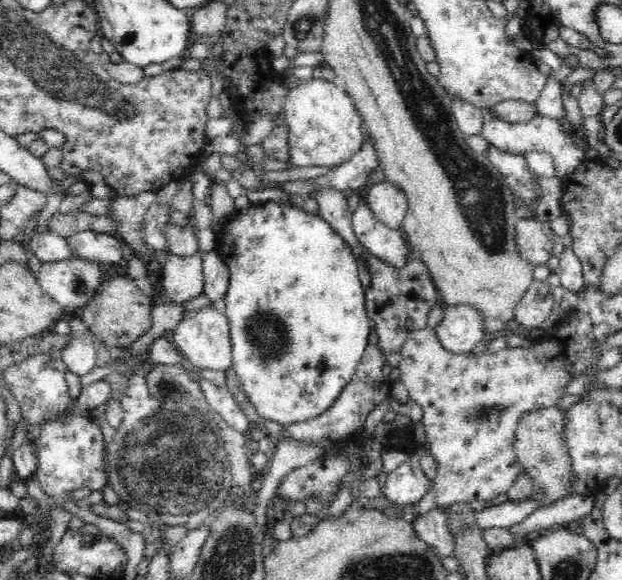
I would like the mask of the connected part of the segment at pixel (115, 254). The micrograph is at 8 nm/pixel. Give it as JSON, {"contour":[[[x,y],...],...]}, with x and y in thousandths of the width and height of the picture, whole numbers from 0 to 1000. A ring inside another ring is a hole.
{"contour":[[[125,398],[106,409],[106,414],[113,431],[125,443],[161,453],[190,453],[201,433],[196,416],[182,402]]]}

